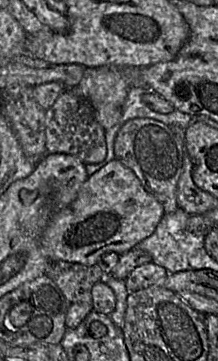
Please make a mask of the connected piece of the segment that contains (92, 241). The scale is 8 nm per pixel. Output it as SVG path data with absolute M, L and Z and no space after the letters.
M112 160L88 176L76 199L52 218L41 236L40 245L50 261L97 265L105 253L123 254L136 247L155 231L164 215L162 204L143 187L135 173L120 161Z

